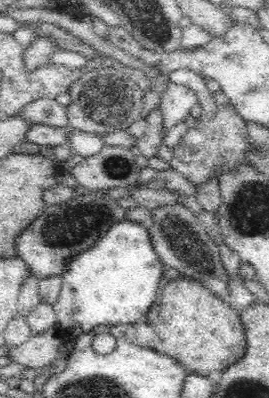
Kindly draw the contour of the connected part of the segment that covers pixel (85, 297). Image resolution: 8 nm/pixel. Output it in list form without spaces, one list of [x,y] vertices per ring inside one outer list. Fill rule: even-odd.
[[[121,219],[107,232],[103,232],[91,248],[87,248],[69,256],[65,262],[65,270],[61,274],[61,290],[58,299],[52,305],[56,314],[56,335],[60,342],[71,343],[79,335],[89,332],[92,328],[107,325],[117,326],[127,324],[131,325],[143,320],[144,314],[149,312],[149,308],[157,296],[157,286],[163,276],[163,263],[157,259],[149,231],[145,229],[142,222],[137,223],[126,219]]]

